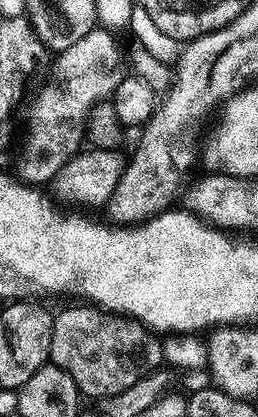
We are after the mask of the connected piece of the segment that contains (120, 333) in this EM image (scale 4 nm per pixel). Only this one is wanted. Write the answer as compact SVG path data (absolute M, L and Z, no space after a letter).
M90 305L70 306L54 314L49 361L72 376L79 395L101 400L132 388L136 380L163 365L162 338L128 313Z

